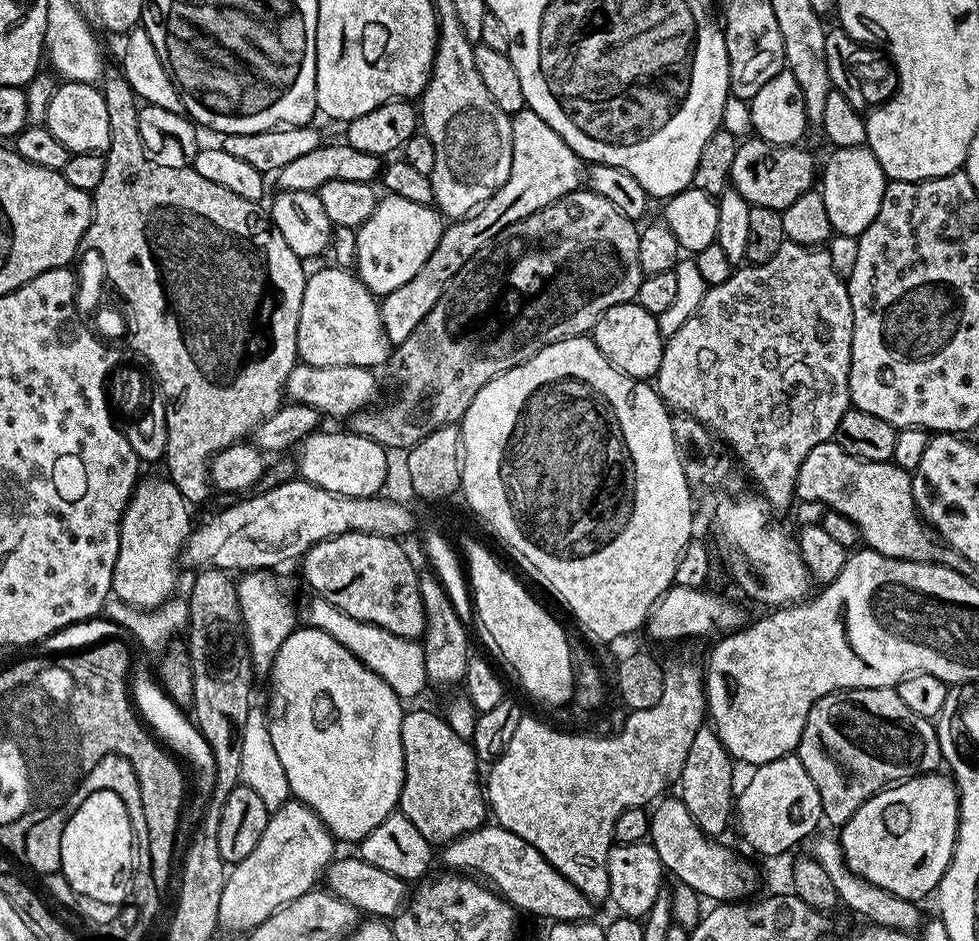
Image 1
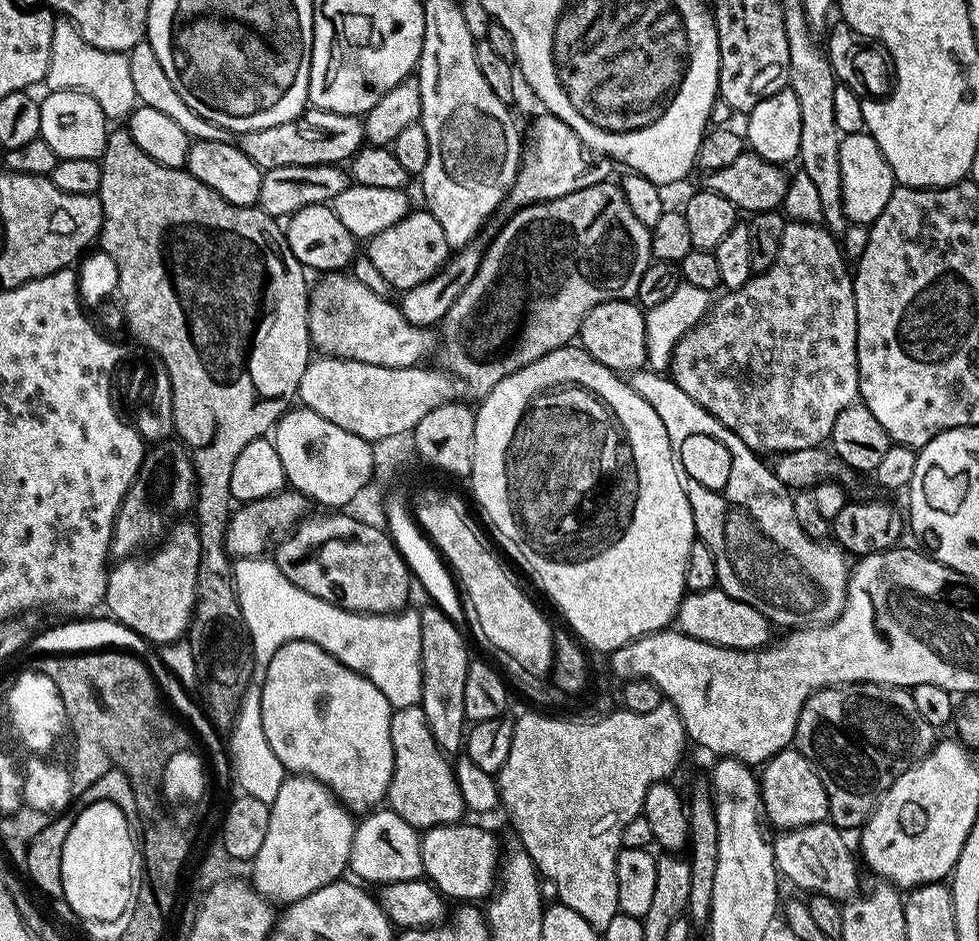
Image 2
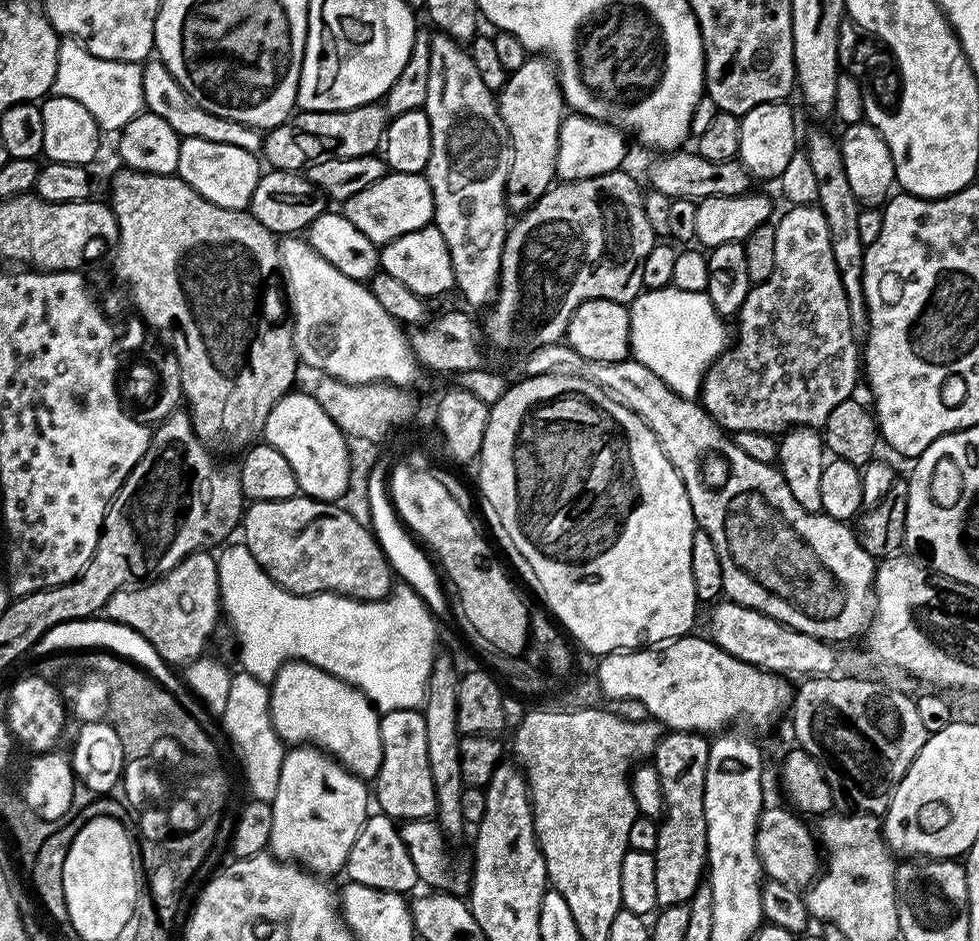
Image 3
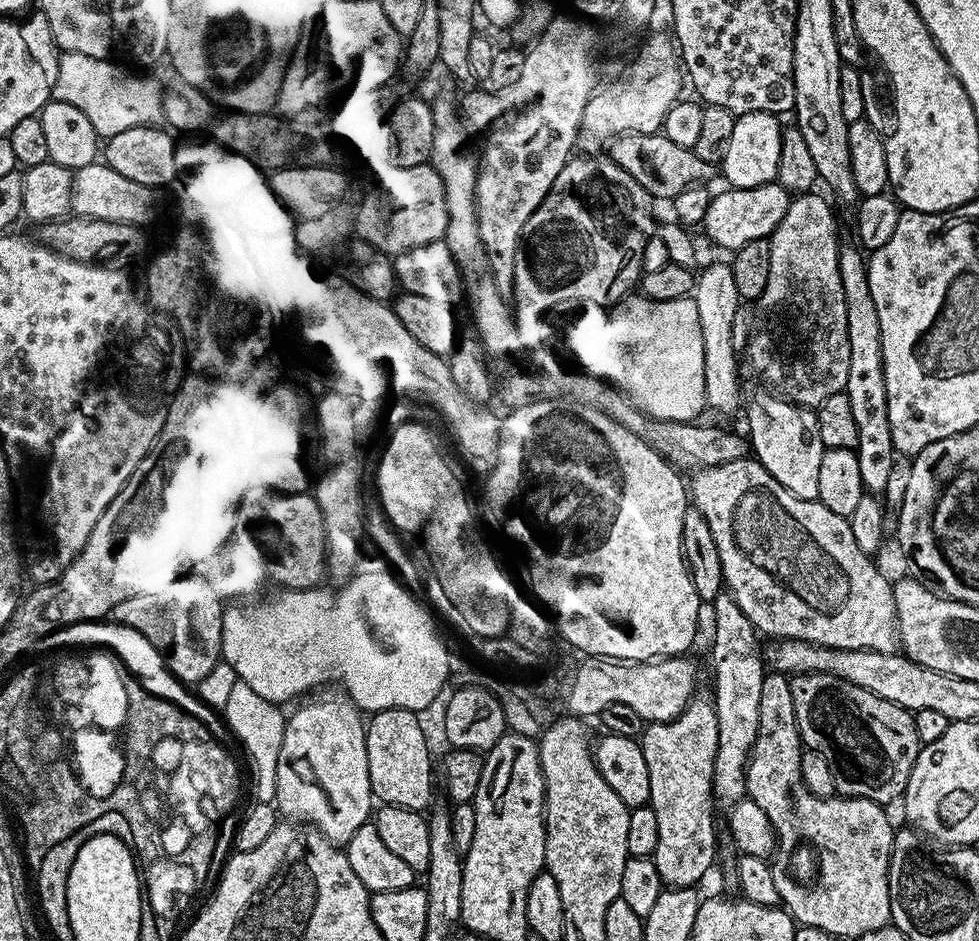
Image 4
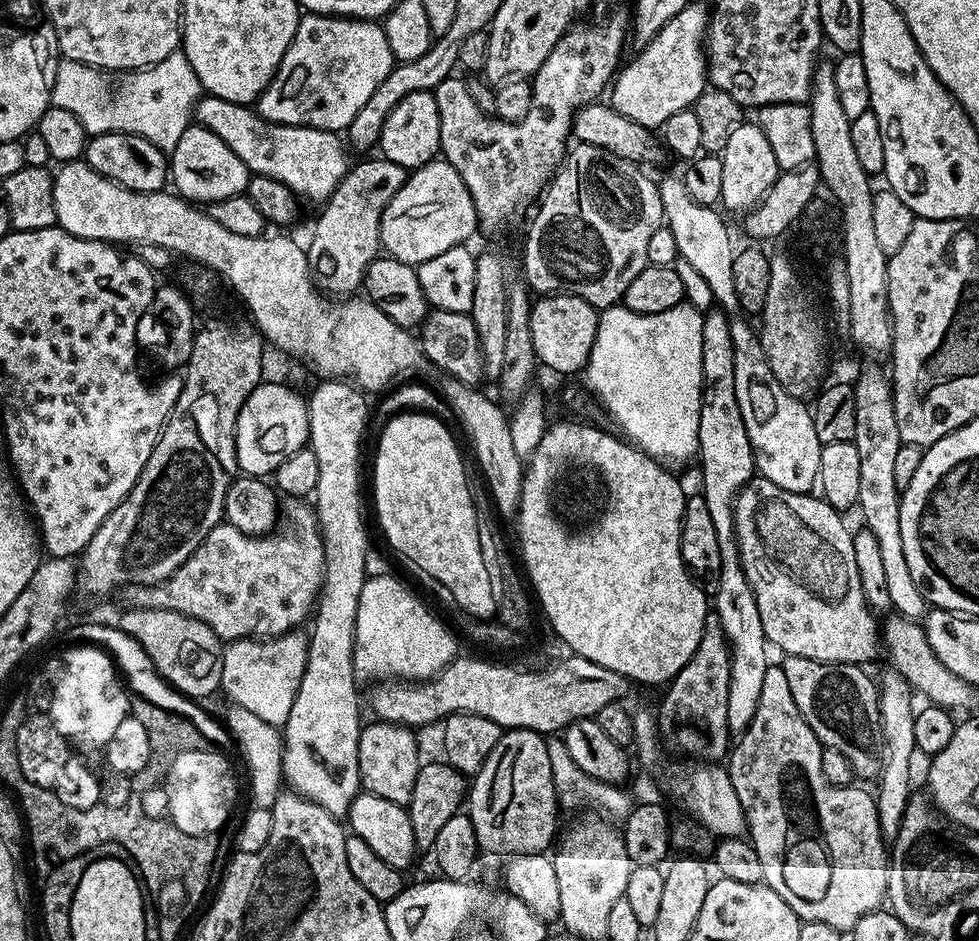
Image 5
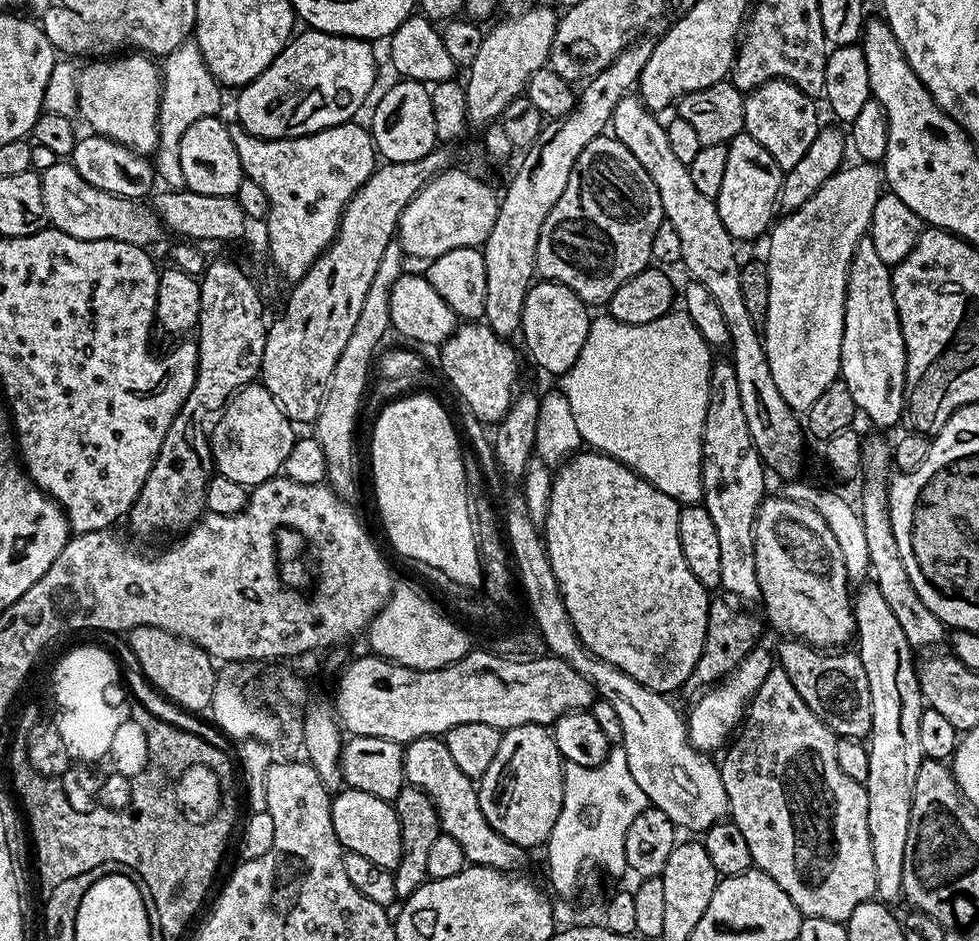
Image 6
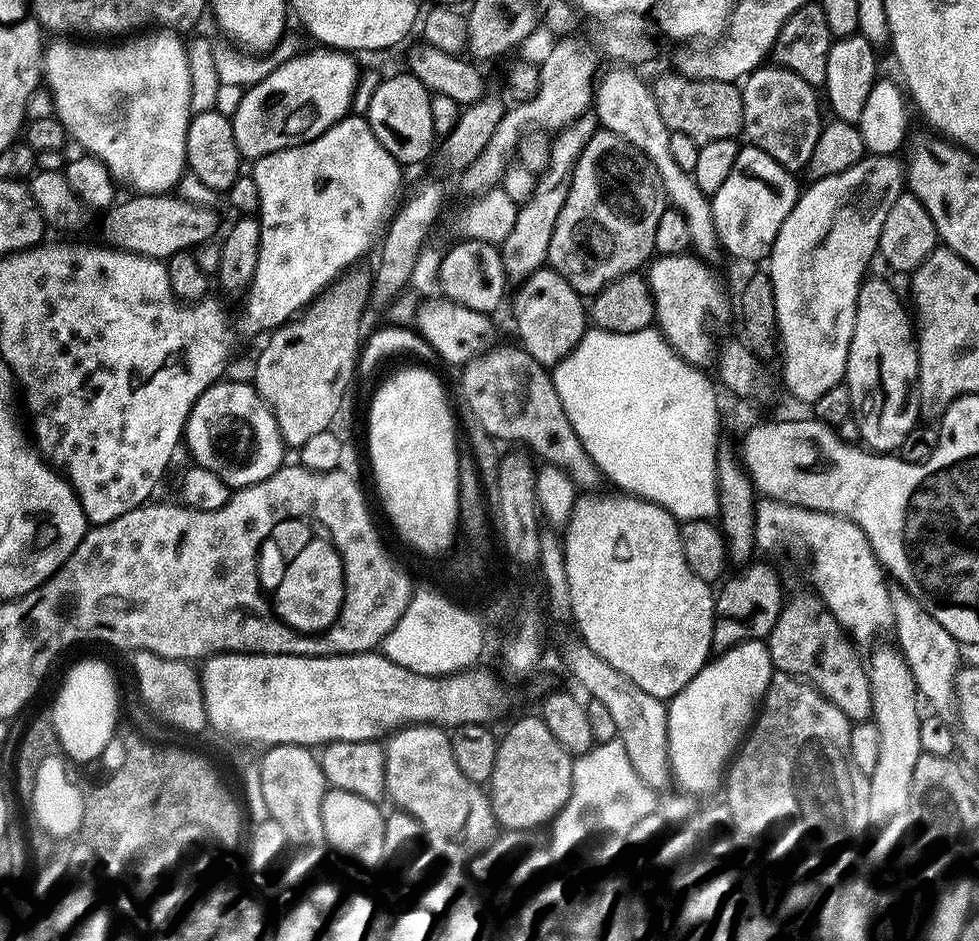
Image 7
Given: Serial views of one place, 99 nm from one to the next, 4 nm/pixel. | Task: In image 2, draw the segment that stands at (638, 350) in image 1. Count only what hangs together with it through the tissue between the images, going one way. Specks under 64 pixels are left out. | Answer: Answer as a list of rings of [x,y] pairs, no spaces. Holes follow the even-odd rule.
[[[632,300],[602,302],[586,314],[580,327],[579,347],[589,352],[598,362],[602,362],[602,366],[606,366],[611,372],[637,372],[648,364],[645,315],[645,309]]]

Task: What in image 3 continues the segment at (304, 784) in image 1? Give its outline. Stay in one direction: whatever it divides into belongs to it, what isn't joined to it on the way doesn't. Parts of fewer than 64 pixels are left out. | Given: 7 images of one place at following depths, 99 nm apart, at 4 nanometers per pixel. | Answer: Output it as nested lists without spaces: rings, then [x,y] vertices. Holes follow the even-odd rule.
[[[291,660],[284,664],[270,683],[270,718],[278,738],[288,746],[308,745],[327,752],[344,768],[349,768],[361,780],[371,781],[382,766],[382,734],[380,733],[381,713],[354,686],[334,678],[326,670],[305,660]]]

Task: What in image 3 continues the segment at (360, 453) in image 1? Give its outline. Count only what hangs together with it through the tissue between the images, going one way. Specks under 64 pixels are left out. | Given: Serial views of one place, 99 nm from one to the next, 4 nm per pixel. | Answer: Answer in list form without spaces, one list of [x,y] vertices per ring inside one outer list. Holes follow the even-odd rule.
[[[293,390],[281,398],[270,410],[264,423],[262,436],[267,444],[274,446],[274,450],[278,450],[278,454],[282,454],[282,458],[286,458],[286,462],[290,462],[290,467],[294,470],[294,476],[297,479],[297,486],[303,495],[310,497],[311,500],[327,500],[329,502],[339,501],[343,497],[347,484],[350,482],[348,437],[331,420],[330,415],[326,414],[315,396],[308,392]]]

